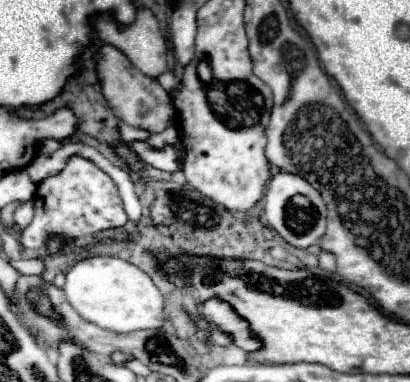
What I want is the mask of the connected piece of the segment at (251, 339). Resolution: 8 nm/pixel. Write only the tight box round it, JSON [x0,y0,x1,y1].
[202,297,262,353]

